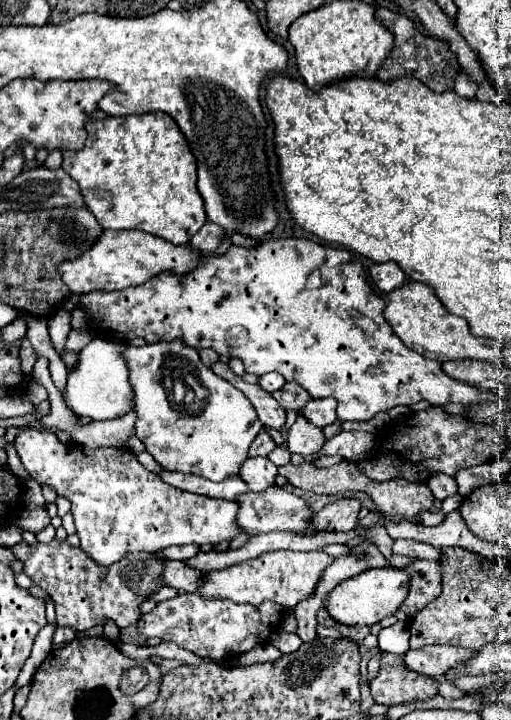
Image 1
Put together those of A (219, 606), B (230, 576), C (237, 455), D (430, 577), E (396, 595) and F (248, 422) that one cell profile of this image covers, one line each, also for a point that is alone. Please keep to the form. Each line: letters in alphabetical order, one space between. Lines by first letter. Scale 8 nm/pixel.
A
B
C F
D
E

